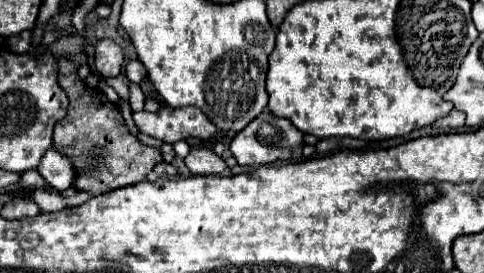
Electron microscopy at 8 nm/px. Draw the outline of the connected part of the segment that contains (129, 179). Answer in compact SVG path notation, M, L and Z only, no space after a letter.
M67 58L59 60L59 86L69 96L69 112L55 126L53 148L75 162L79 170L75 188L93 194L103 194L121 186L137 184L147 178L147 174L153 170L155 164L163 162L161 150L141 144L125 128L121 110L105 94L89 90L85 82L79 80L75 64L69 62Z

